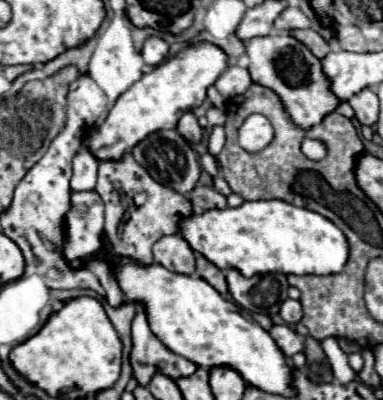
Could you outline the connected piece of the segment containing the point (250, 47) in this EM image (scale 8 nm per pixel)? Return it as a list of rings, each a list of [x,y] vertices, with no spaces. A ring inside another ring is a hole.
[[[289,34],[253,38],[245,44],[245,50],[251,62],[249,72],[253,82],[277,92],[297,126],[311,128],[313,124],[319,124],[339,104],[339,98],[329,92],[329,80],[323,76],[319,60]],[[285,54],[291,54],[291,60],[287,64],[281,64]]]

